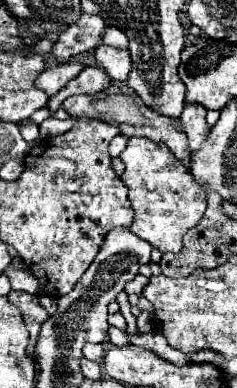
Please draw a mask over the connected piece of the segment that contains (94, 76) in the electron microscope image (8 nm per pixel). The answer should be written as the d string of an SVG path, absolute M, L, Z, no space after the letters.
M87 67L83 69L73 81L69 81L57 95L53 95L49 99L49 109L51 111L57 111L61 107L61 103L71 97L71 95L79 95L79 93L87 93L87 95L93 95L93 93L101 93L101 91L107 91L109 87L113 85L111 77L101 69L101 67Z

